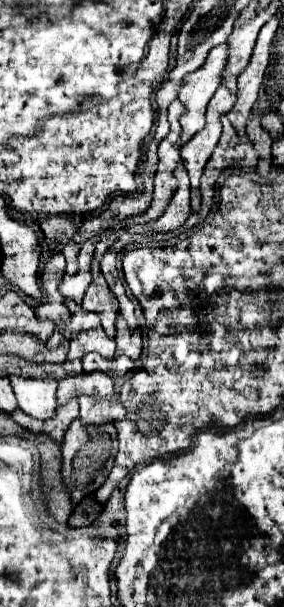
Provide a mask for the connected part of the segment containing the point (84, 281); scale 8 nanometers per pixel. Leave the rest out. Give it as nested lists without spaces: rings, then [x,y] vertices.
[[[84,258],[78,264],[78,273],[73,276],[64,274],[58,289],[64,297],[70,297],[80,304],[91,283],[90,258]]]

